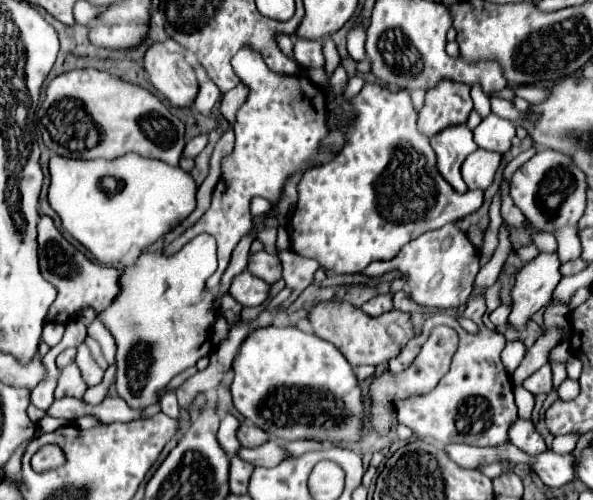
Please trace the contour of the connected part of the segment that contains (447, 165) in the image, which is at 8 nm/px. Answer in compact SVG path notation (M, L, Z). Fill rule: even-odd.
M462 123L462 125L452 125L446 127L444 131L436 133L430 139L436 157L438 157L438 171L444 175L444 179L458 191L464 193L468 191L466 183L462 181L460 175L460 165L464 159L478 149L478 145L472 139L472 131Z

